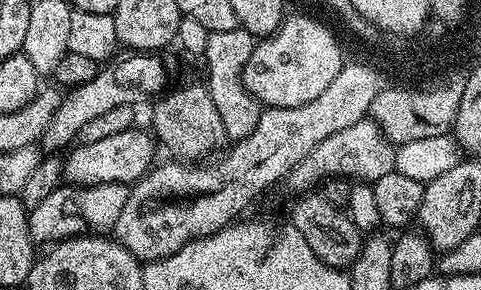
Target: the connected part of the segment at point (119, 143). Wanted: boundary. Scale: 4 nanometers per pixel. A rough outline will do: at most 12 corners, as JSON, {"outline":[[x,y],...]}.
{"outline":[[135,126],[65,155],[65,183],[137,184],[155,137]]}

